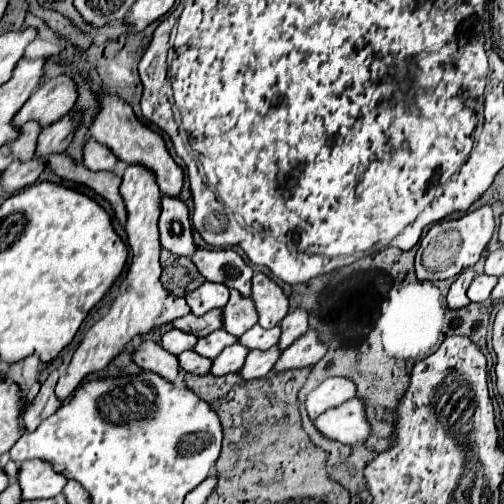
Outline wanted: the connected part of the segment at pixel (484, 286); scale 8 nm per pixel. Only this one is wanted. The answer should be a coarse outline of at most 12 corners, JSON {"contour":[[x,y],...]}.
{"contour":[[476,276],[468,288],[472,302],[488,300],[498,278]]}

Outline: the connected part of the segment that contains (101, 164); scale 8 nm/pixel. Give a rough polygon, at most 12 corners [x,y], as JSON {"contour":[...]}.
{"contour":[[90,138],[84,164],[90,170],[114,170],[118,158]]}

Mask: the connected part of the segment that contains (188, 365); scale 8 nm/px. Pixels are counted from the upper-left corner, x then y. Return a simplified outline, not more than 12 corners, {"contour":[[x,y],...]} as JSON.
{"contour":[[194,350],[178,356],[180,368],[192,374],[210,374],[210,358]]}

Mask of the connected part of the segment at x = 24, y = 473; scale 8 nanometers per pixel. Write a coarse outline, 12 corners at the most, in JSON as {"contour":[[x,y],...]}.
{"contour":[[44,460],[20,466],[22,500],[58,496],[68,480]]}

